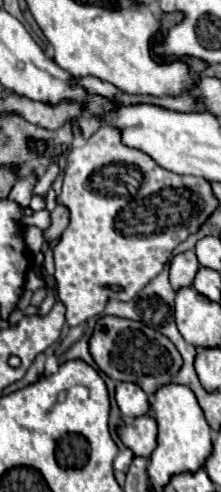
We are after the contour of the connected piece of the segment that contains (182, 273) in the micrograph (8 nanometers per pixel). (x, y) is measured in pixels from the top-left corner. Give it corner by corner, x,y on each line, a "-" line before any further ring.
194,250
176,254
170,262
170,284
172,284
172,288
178,290
182,286
190,286
198,268
200,268
200,264
198,264

